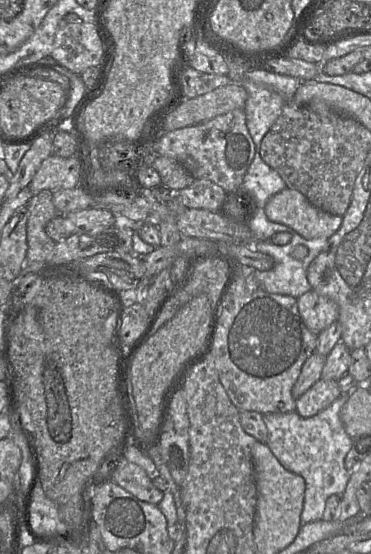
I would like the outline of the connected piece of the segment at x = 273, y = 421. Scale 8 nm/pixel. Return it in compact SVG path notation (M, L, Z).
M340 395L318 414L304 418L296 411L263 414L268 429L267 445L279 462L289 471L306 481L305 498L301 514L302 524L322 519L326 500L331 495L342 496L351 477L345 458L353 443L345 431L340 412L347 395Z

